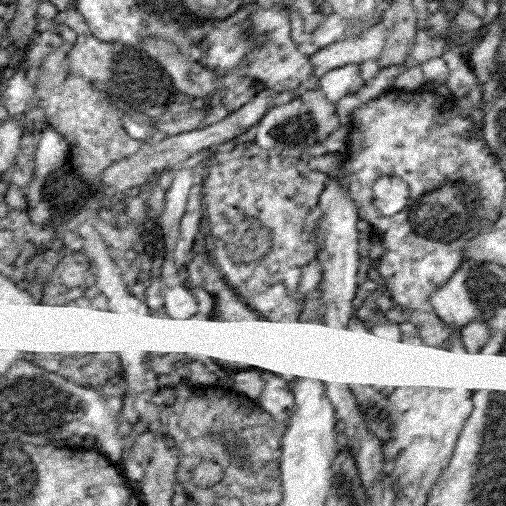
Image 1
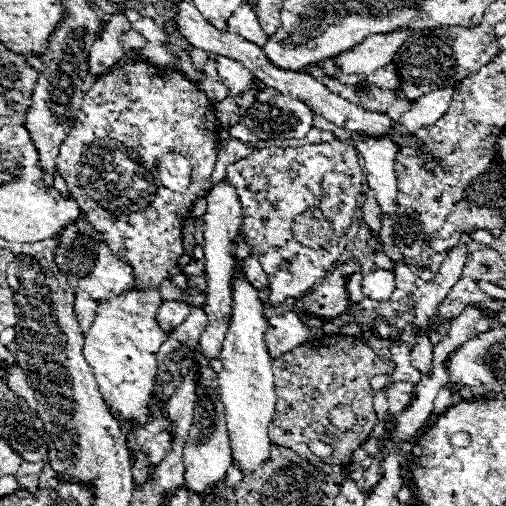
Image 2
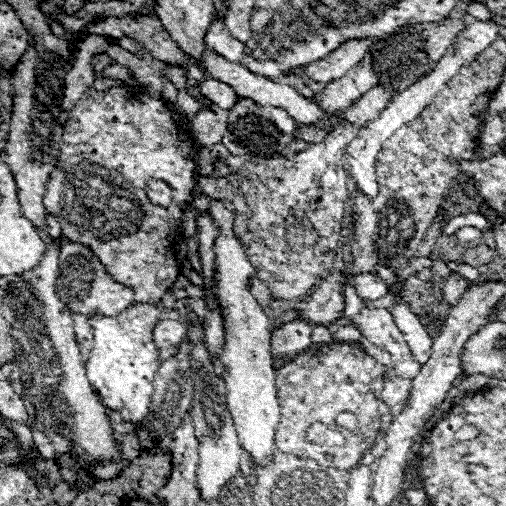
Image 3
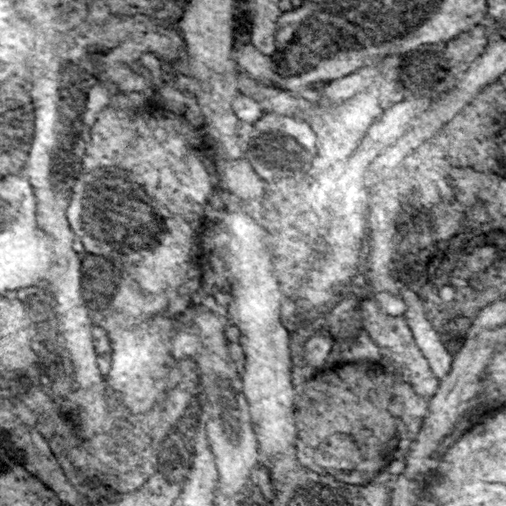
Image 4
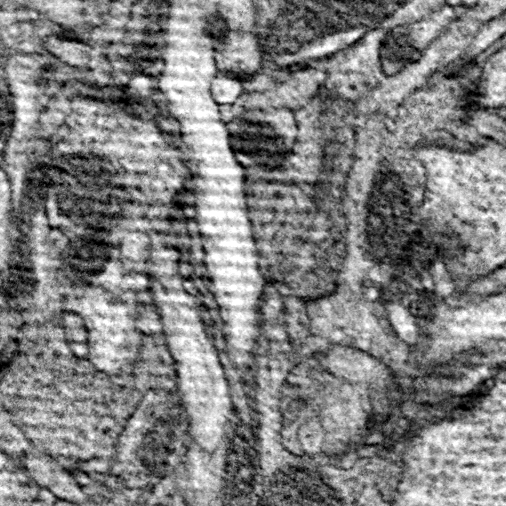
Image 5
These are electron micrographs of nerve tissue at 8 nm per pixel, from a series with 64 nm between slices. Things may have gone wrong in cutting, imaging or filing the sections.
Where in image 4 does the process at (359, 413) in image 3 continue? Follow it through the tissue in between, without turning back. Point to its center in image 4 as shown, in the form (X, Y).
(353, 400)

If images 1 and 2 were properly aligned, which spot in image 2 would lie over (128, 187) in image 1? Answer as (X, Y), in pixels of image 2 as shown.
(436, 177)

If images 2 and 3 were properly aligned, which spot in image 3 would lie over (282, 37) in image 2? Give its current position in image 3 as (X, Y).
(255, 48)

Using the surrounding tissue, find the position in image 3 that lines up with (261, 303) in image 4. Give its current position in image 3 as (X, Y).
(240, 288)

